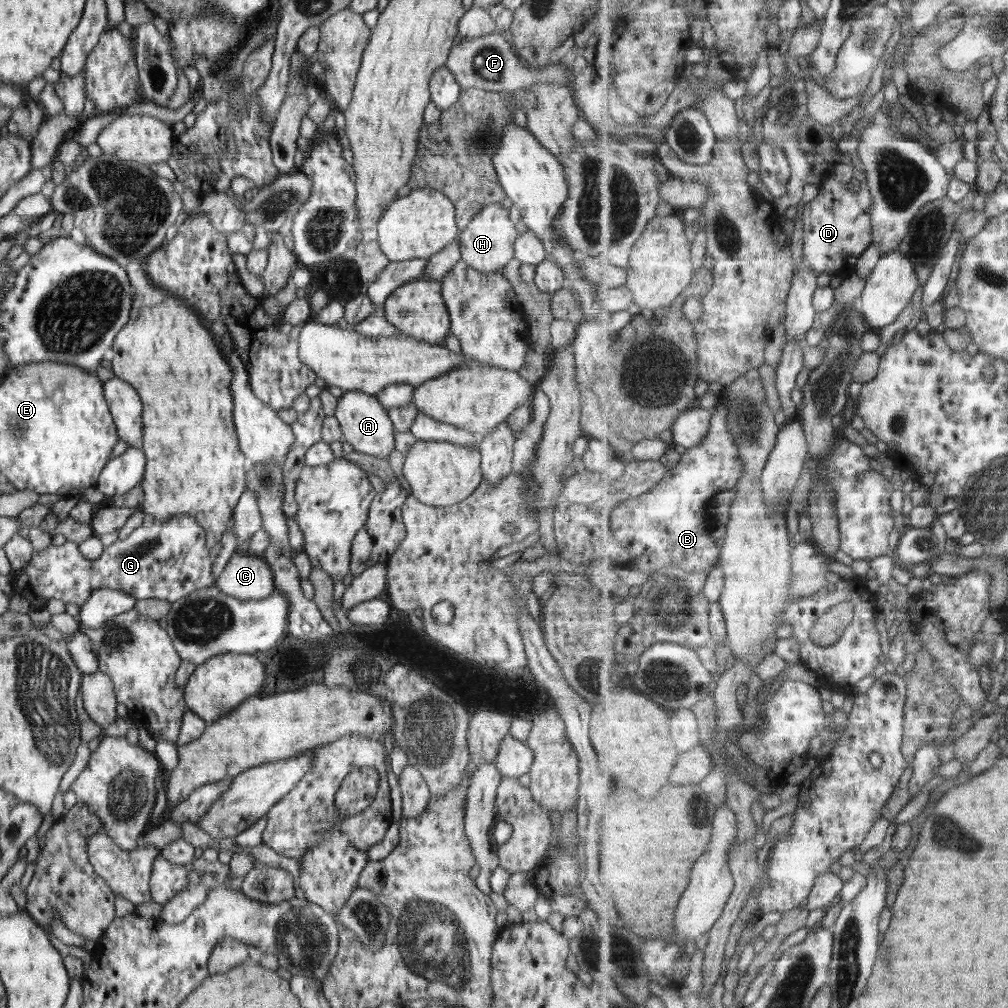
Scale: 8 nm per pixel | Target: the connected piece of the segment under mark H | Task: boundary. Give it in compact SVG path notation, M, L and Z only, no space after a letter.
M500 202L486 204L480 209L458 234L461 260L484 274L494 274L500 271L513 258L514 243L518 236L518 230L508 215L508 208L505 208Z

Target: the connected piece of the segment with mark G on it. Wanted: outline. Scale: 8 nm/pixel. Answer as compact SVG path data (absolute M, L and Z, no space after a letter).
M176 514L168 520L156 521L145 519L141 526L124 540L116 539L96 559L87 559L77 548L76 543L66 541L61 546L50 544L41 552L33 551L30 562L22 568L22 572L13 574L16 592L30 603L30 608L46 608L49 599L58 599L65 603L74 603L81 606L90 596L93 590L112 589L120 590L136 600L158 598L168 600L171 604L192 594L200 588L209 588L215 584L214 580L222 574L226 564L236 550L236 534L232 534L234 528L234 516L226 526L226 531L218 544L208 548L206 534L190 516L190 514Z

